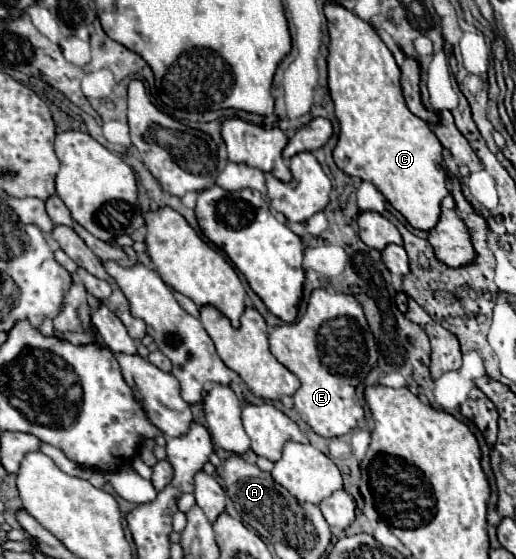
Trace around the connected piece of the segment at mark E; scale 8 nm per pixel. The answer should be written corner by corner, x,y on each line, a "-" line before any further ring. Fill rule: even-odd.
314,290
304,316
270,330
270,352
300,378
300,388
292,396
294,410
316,434
344,436
360,424
364,410
356,402
356,386
376,364
378,350
364,310
352,294

